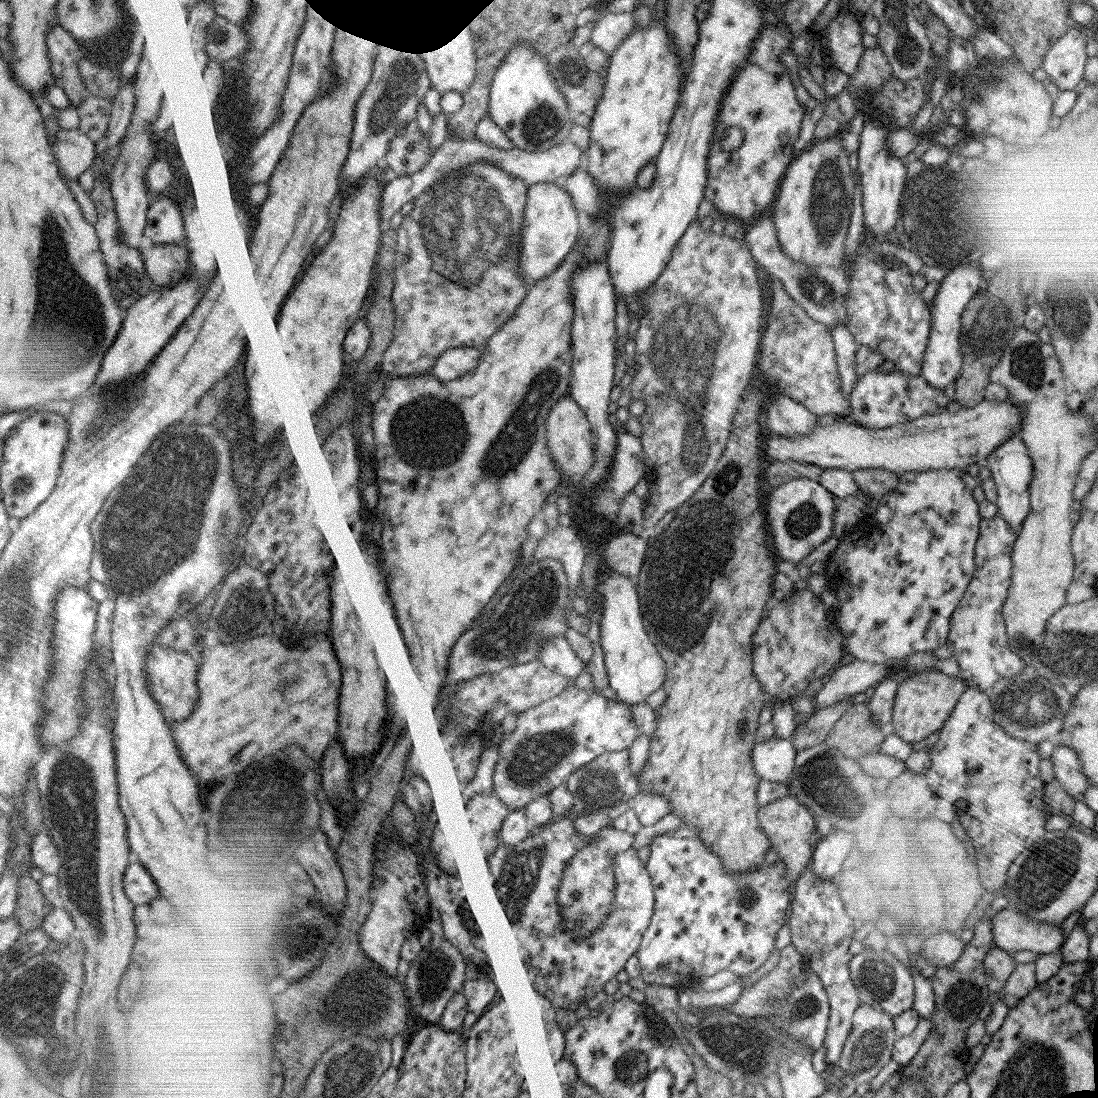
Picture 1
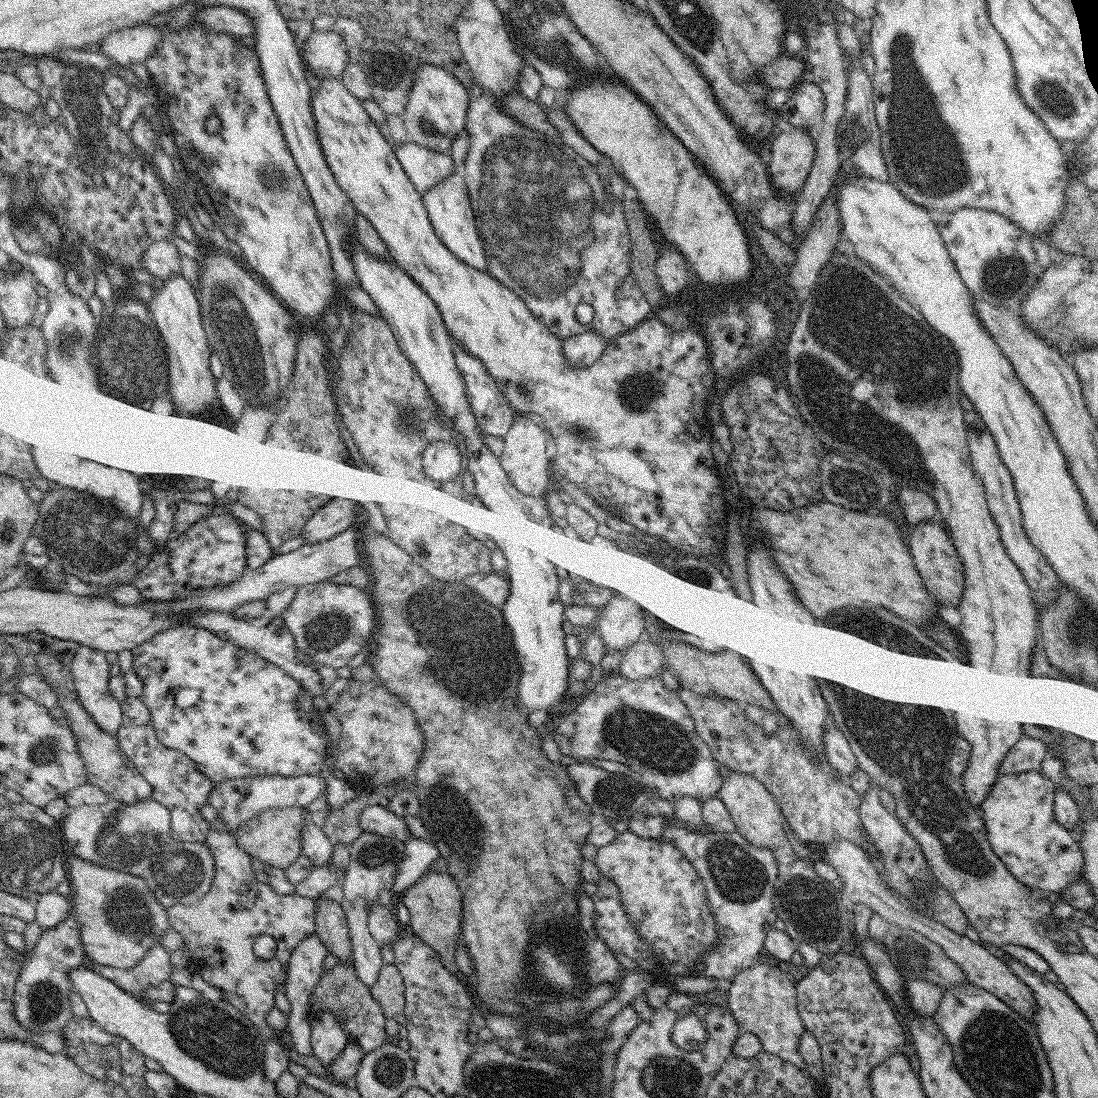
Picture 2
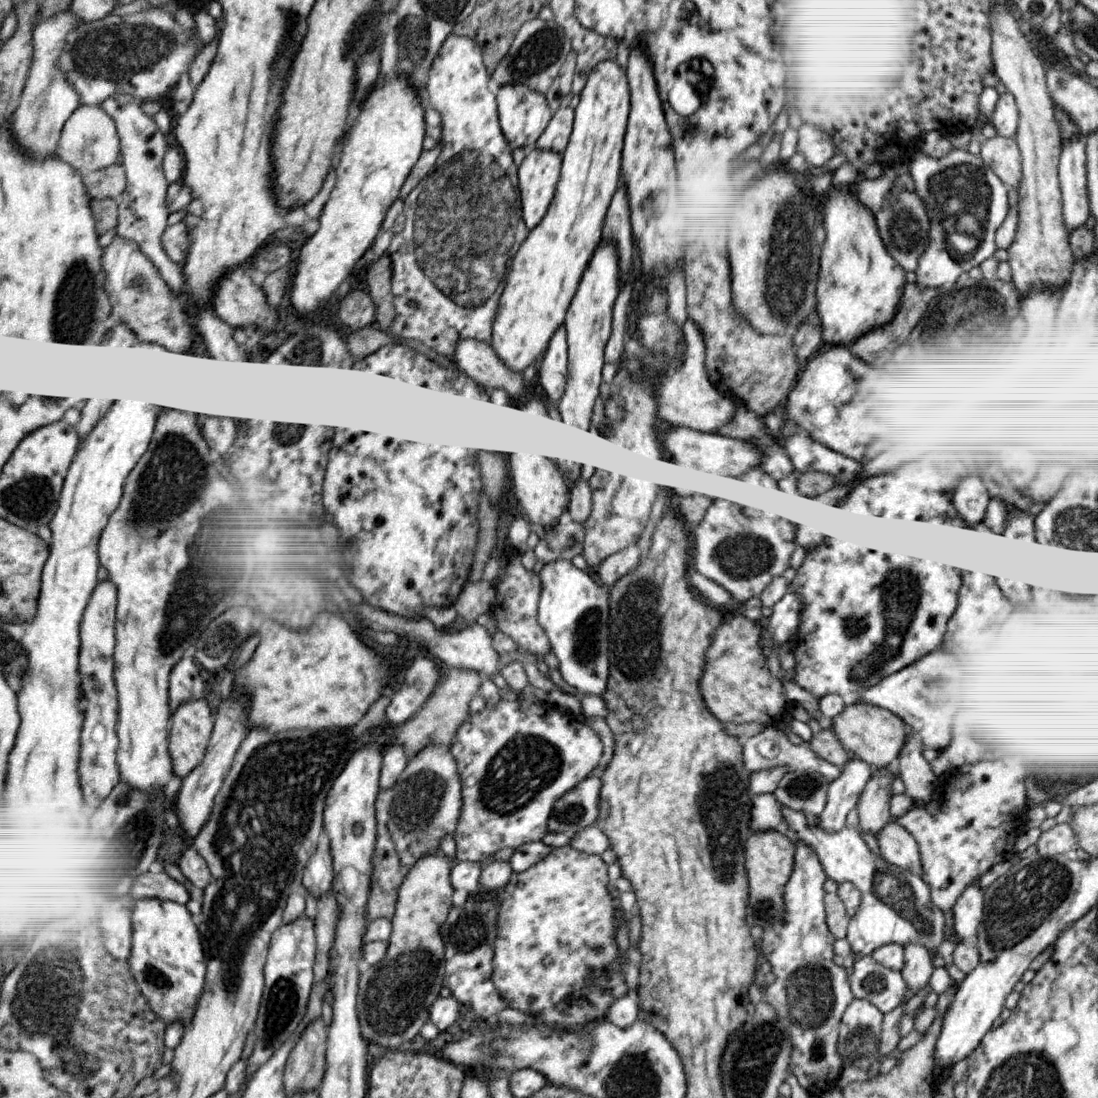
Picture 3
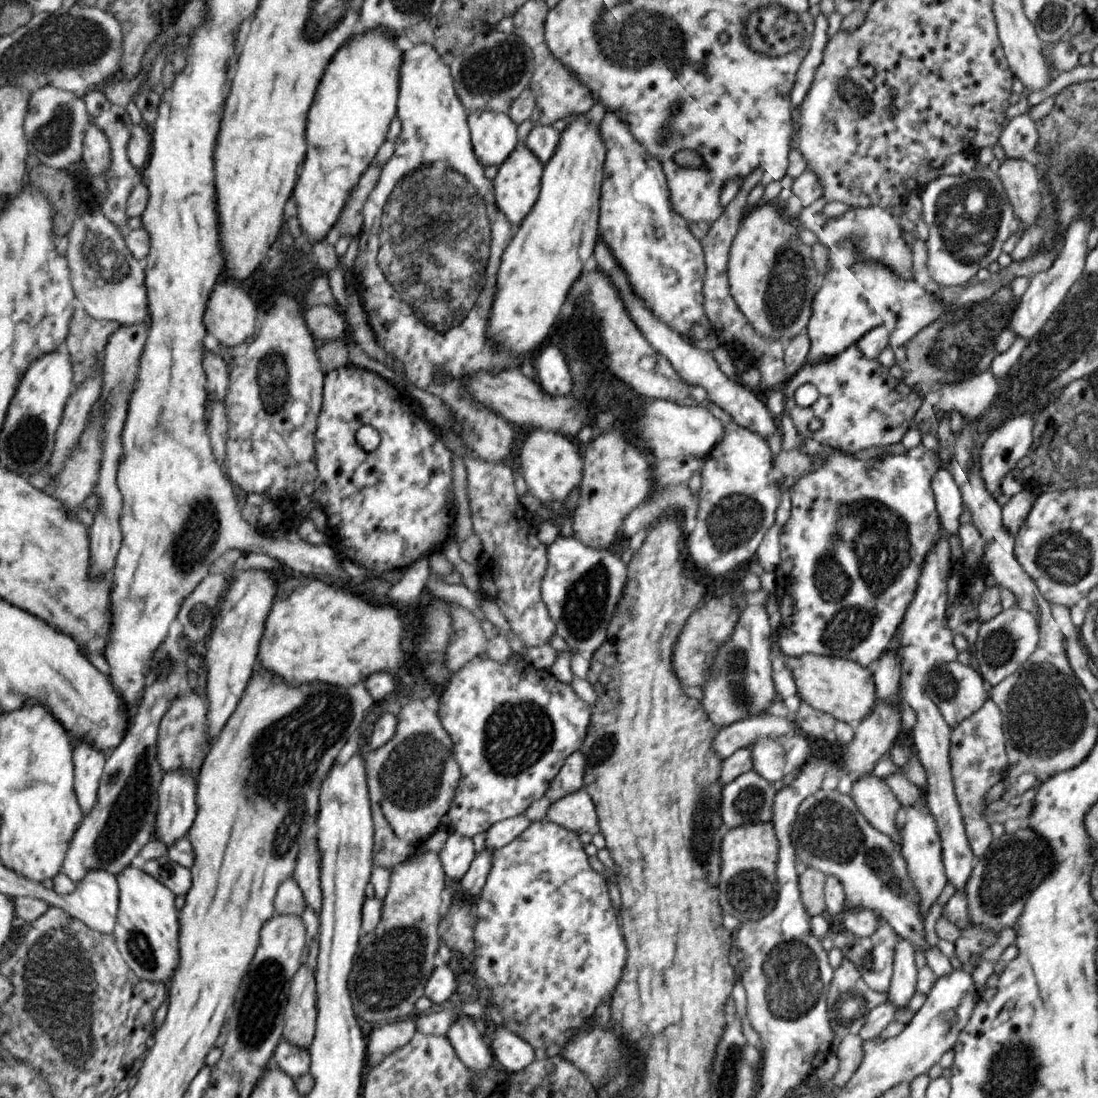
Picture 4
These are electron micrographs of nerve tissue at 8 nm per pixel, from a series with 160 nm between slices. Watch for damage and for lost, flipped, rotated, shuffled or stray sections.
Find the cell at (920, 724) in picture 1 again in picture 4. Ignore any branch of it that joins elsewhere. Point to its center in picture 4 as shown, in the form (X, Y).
(845, 690)

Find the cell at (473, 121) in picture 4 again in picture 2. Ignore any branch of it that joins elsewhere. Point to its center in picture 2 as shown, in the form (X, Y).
(438, 105)

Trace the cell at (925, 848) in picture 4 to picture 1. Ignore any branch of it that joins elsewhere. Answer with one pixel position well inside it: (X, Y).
(998, 777)

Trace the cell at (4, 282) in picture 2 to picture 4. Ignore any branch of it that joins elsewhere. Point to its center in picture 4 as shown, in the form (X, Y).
(1022, 183)

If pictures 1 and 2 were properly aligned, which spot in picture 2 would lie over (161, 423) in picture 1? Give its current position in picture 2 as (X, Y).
(855, 278)

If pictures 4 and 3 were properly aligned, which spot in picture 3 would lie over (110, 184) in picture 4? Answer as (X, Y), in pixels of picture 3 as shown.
(131, 196)

